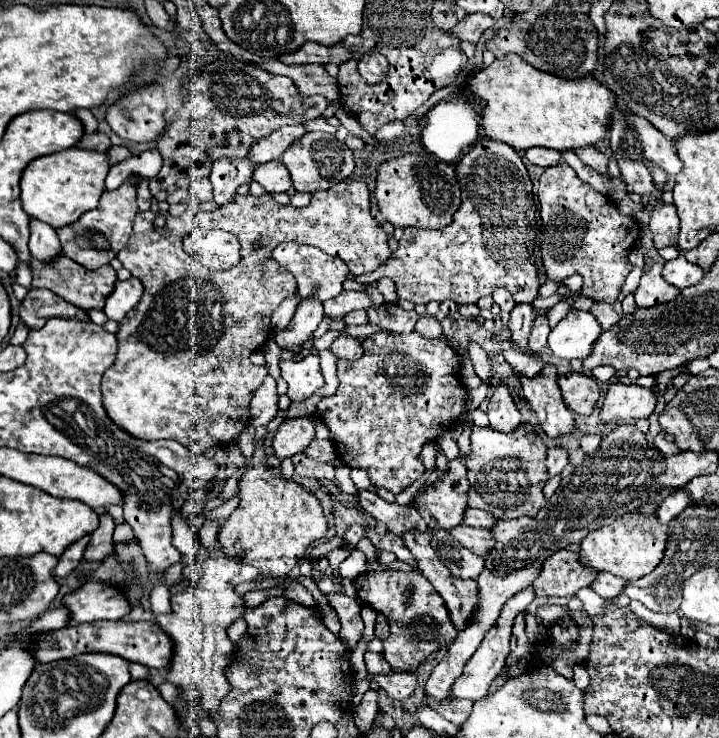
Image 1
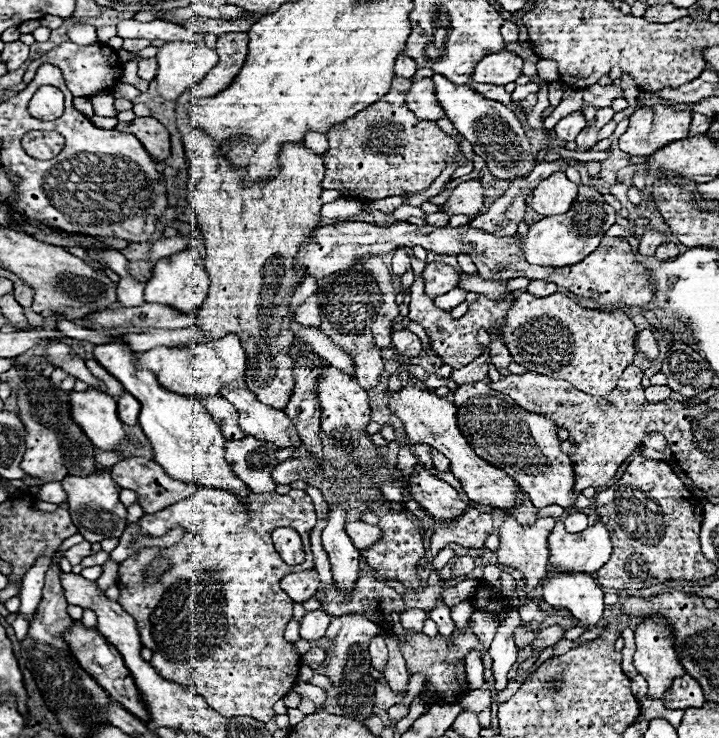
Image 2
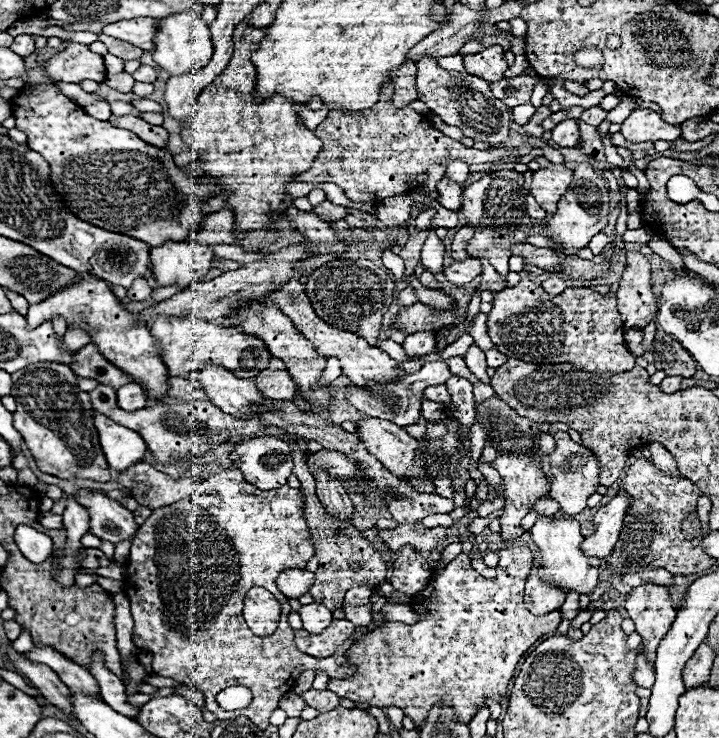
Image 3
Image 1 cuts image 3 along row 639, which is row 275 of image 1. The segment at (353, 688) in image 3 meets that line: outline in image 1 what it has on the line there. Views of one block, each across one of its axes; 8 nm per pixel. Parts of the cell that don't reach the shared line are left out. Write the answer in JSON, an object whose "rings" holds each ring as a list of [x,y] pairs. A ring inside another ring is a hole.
{"rings":[[[482,138],[456,164],[456,178],[462,186],[462,206],[454,214],[450,226],[444,226],[442,230],[414,230],[410,226],[410,230],[404,230],[398,250],[392,252],[392,256],[374,272],[362,274],[356,280],[360,284],[370,284],[380,278],[390,278],[396,284],[398,296],[414,304],[426,304],[430,300],[474,304],[478,298],[492,294],[496,288],[506,288],[516,302],[532,302],[542,286],[534,256],[538,208],[534,202],[530,176],[520,154],[512,146]]]}

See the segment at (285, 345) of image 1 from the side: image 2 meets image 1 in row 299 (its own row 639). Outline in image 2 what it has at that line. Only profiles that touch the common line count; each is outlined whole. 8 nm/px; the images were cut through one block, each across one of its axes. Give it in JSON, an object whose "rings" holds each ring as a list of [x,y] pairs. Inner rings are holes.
{"rings":[[[324,610],[306,612],[306,616],[300,620],[300,636],[304,640],[318,640],[326,634],[326,628],[330,624],[332,616],[328,616]]]}

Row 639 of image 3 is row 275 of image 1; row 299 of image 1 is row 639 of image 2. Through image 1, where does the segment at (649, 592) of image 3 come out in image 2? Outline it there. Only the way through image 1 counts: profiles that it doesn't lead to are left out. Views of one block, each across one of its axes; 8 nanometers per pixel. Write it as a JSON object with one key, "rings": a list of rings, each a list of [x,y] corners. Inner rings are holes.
{"rings":[[[652,614],[644,618],[636,626],[636,654],[634,654],[634,666],[636,670],[648,680],[650,696],[652,698],[662,698],[662,692],[666,692],[672,684],[674,678],[680,678],[684,674],[684,666],[674,650],[674,640],[672,640],[672,626],[666,618],[660,614]]]}

